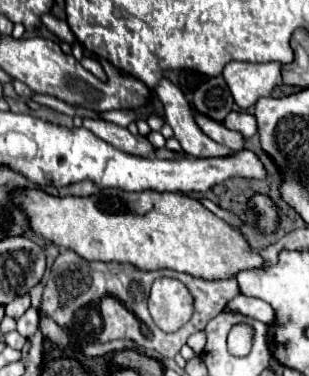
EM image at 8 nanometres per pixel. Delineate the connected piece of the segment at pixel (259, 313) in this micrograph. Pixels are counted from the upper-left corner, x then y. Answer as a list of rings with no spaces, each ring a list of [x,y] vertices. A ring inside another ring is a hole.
[[[237,295],[235,299],[231,299],[225,309],[233,311],[233,313],[241,313],[245,317],[251,317],[251,319],[257,319],[261,323],[267,323],[271,325],[271,305],[267,305],[265,301],[259,301],[255,297],[243,297],[243,295]]]

